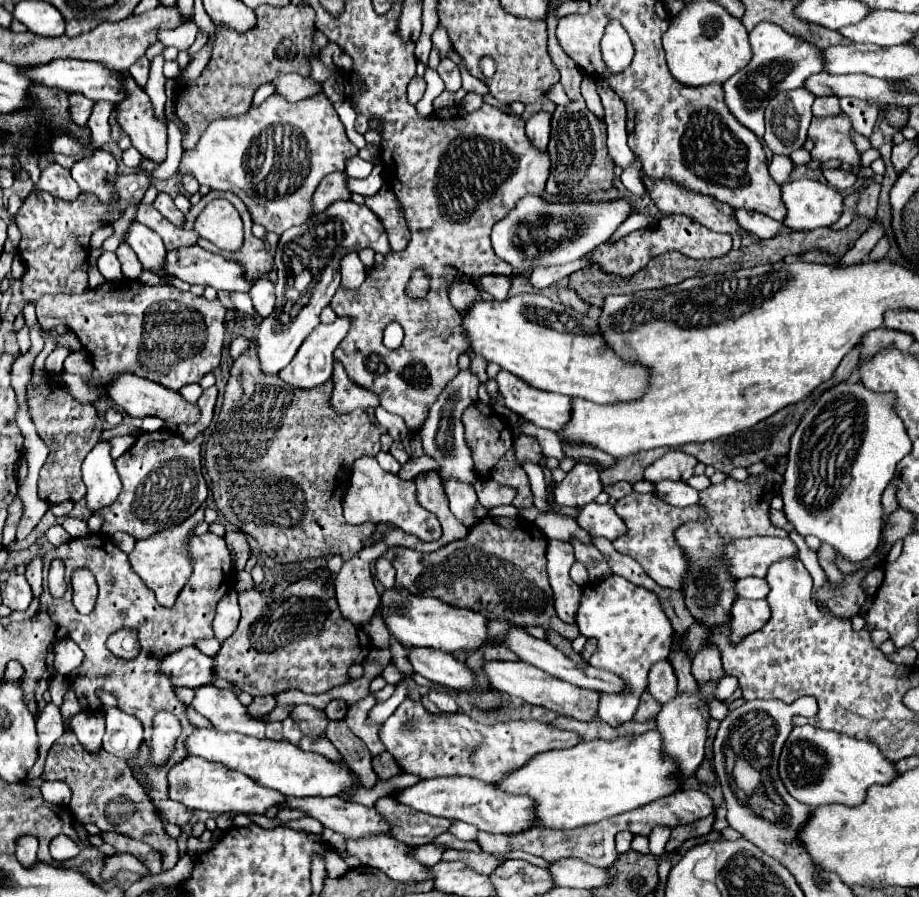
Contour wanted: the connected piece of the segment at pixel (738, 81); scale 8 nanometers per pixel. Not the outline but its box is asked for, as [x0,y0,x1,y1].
[723,22,825,138]

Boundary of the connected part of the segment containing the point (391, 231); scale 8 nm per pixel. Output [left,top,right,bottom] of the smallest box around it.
[365,186,411,250]

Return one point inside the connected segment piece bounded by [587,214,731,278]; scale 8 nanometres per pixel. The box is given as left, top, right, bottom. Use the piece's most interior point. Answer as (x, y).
(629, 254)

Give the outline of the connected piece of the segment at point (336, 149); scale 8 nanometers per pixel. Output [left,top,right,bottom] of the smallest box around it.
[179,94,359,234]

